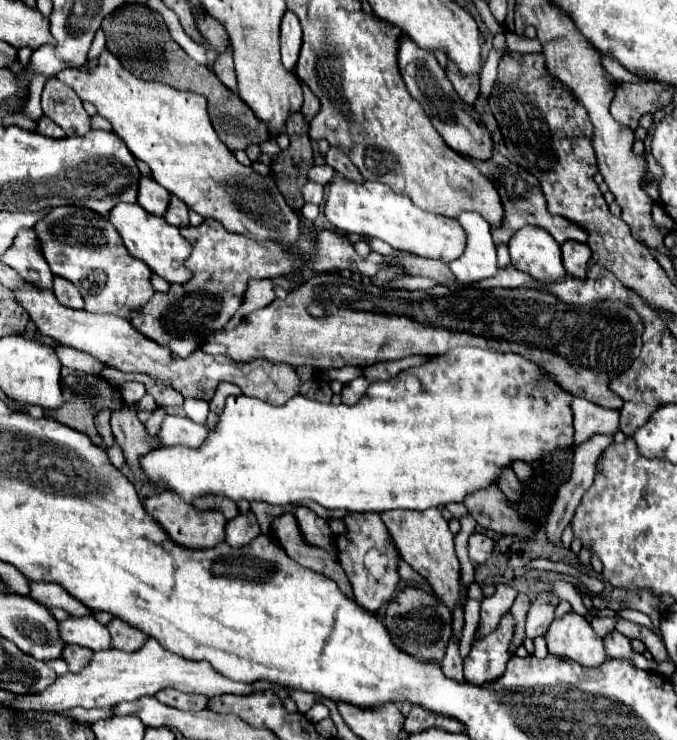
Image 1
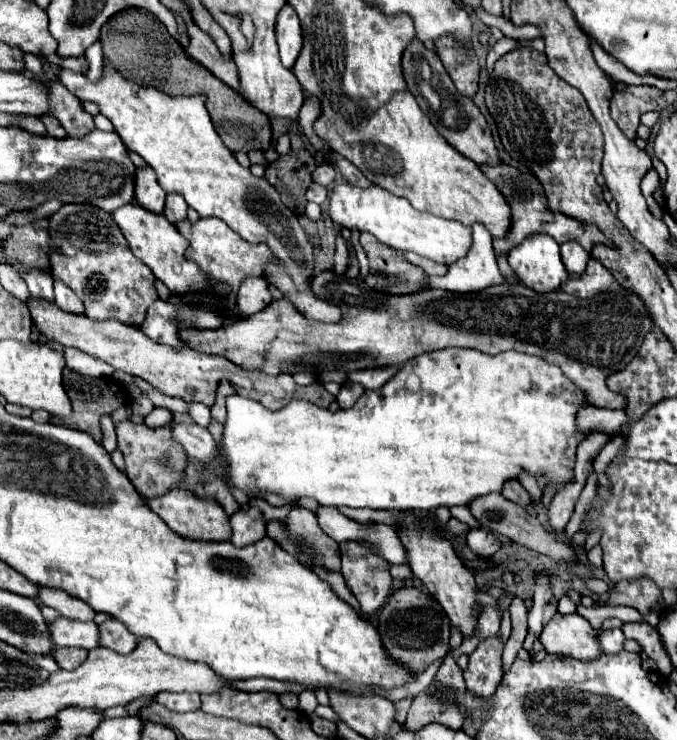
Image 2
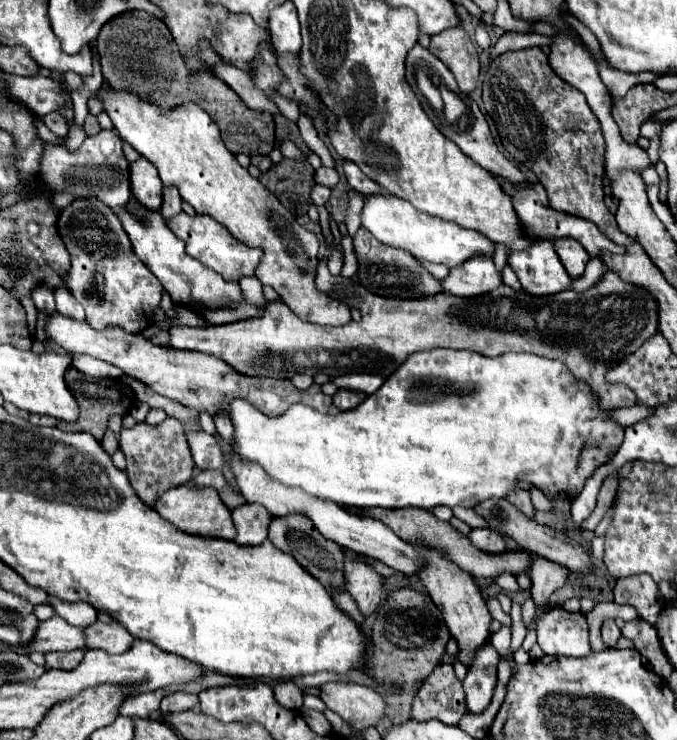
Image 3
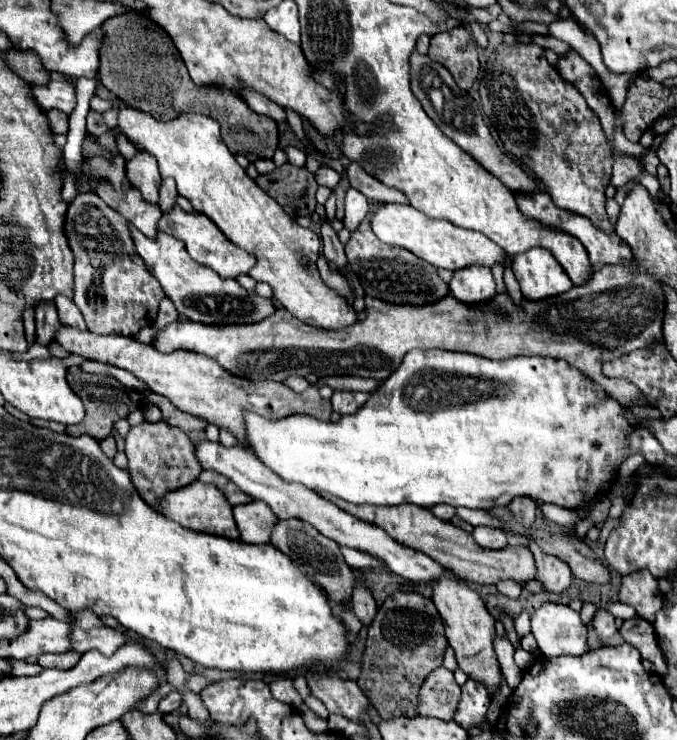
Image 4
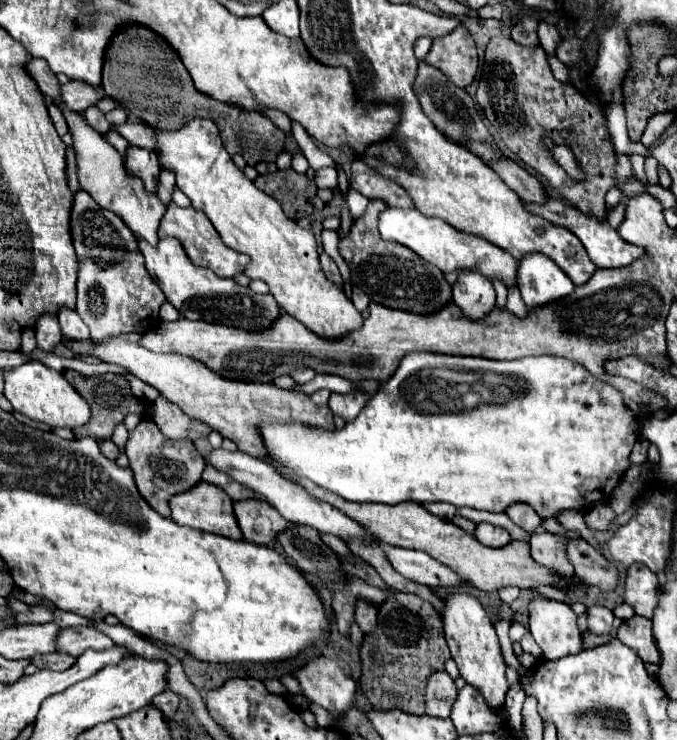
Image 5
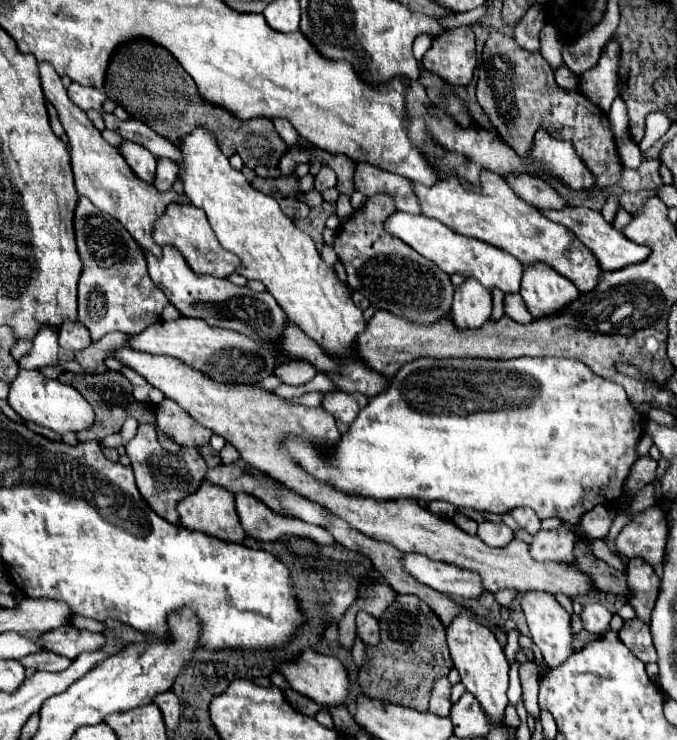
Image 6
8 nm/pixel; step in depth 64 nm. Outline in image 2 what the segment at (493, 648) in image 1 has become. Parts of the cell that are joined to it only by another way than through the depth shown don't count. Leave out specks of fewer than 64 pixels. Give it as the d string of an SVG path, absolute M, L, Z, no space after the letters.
M500 634L490 636L478 644L478 648L470 654L468 668L464 670L464 680L468 690L472 690L482 698L494 694L496 686L504 676L502 650L504 650L504 642Z

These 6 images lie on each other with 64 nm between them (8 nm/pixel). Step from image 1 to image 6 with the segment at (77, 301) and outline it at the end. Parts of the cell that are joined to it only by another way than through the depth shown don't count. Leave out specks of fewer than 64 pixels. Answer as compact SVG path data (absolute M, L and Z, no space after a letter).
M78 320L76 322L64 322L60 326L60 346L66 350L80 350L90 344L90 334L88 328L82 326Z

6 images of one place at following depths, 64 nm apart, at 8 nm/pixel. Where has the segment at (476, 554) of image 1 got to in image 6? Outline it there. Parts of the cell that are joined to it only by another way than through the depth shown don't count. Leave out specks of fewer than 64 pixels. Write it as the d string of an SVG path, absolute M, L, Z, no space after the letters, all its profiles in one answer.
M482 522L478 526L478 538L488 546L506 546L514 536L504 522Z

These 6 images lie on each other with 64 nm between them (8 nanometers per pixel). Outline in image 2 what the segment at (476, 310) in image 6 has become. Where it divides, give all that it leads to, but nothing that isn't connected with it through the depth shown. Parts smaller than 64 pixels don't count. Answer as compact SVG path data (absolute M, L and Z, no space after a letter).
M474 222L470 228L472 228L472 246L468 254L456 260L454 264L450 264L446 276L442 278L426 276L422 280L424 290L442 288L442 290L466 294L502 282L502 274L498 270L496 254L492 248L492 236L480 222Z

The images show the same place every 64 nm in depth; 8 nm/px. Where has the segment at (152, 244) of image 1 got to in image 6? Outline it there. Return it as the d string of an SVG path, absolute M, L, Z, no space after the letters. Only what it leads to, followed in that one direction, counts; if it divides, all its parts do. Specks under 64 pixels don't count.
M164 246L162 258L146 252L146 262L152 282L166 294L170 304L176 306L182 316L202 318L210 326L236 330L262 342L274 342L276 338L280 338L280 332L286 324L286 314L272 294L258 294L248 286L236 286L230 280L220 280L210 274L196 274L194 270L190 270L180 250L174 246Z

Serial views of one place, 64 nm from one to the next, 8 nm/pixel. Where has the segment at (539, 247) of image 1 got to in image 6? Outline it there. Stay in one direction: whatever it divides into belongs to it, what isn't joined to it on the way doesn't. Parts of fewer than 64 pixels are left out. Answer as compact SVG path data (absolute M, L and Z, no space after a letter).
M534 262L524 268L520 294L530 314L534 318L540 318L556 314L562 306L576 300L580 292L556 270L548 268L542 262Z

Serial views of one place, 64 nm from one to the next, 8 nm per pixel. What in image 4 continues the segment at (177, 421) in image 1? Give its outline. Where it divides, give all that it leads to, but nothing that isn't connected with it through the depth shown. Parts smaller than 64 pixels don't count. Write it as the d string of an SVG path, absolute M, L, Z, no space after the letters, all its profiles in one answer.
M200 440L194 448L196 448L196 458L198 458L202 468L210 468L210 470L216 470L216 472L228 476L244 494L252 496L254 500L266 502L270 506L270 510L280 520L284 520L284 518L300 518L304 522L310 522L316 530L320 530L320 534L332 538L336 544L366 552L366 554L382 560L392 572L396 572L398 576L402 576L406 580L428 582L428 580L440 576L442 568L440 568L440 564L436 560L432 560L424 552L418 552L414 548L408 548L408 546L396 542L380 526L364 522L364 520L344 512L342 508L334 506L334 502L318 496L316 492L308 490L306 486L300 486L300 484L294 484L294 482L284 482L280 476L272 474L272 470L268 470L254 454L248 454L248 450L242 444L236 444L232 448L224 448L220 442Z

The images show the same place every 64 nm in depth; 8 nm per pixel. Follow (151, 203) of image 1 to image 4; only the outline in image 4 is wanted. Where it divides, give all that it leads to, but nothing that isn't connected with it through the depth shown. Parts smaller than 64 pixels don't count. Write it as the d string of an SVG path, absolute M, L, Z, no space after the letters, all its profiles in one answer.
M140 150L132 160L126 162L126 178L132 184L132 188L136 188L142 194L144 200L158 204L158 190L162 178L154 156Z

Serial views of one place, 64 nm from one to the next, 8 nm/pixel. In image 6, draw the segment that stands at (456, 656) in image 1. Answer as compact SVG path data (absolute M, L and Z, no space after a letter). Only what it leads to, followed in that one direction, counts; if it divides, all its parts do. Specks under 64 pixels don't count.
M436 678L434 686L432 686L432 694L430 694L430 708L428 712L436 714L436 716L448 716L452 702L450 702L450 690L452 684L448 682L448 678Z

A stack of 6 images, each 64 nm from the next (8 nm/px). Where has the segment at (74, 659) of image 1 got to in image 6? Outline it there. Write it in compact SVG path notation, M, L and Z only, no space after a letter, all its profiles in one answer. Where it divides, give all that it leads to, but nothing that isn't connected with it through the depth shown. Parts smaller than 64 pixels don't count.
M40 652L40 654L30 654L28 658L22 658L20 660L26 668L34 668L34 670L50 670L50 672L62 672L66 670L72 660L70 658L64 658L60 654L54 654L54 652Z

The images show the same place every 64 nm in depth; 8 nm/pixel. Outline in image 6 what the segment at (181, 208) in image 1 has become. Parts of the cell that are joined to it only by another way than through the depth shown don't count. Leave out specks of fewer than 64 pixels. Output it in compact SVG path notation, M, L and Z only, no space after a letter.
M160 158L158 160L158 170L156 170L156 180L154 180L156 190L160 190L160 192L170 190L176 176L178 176L178 166L170 158Z

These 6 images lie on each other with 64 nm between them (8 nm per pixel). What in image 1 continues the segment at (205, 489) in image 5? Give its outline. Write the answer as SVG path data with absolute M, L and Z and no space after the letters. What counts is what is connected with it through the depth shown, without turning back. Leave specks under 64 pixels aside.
M160 492L158 496L146 498L144 508L164 528L164 532L168 536L172 536L172 540L176 540L176 544L182 548L208 550L208 548L214 548L216 544L220 544L224 540L226 520L220 512L198 512L198 510L194 510L192 504L184 504L172 492Z

